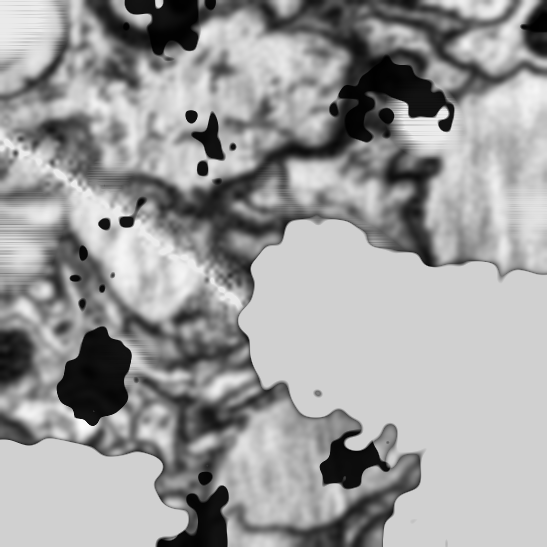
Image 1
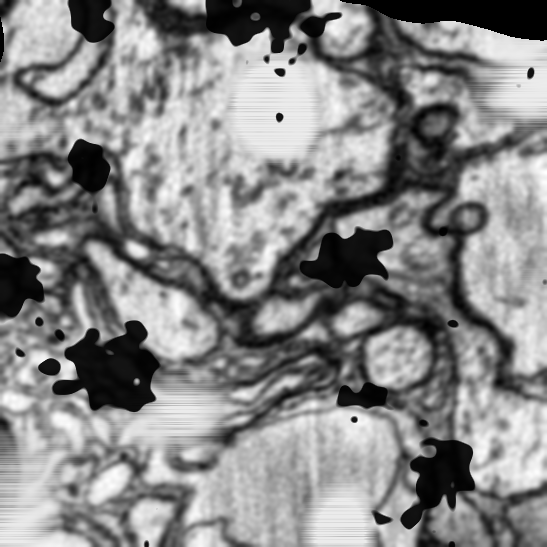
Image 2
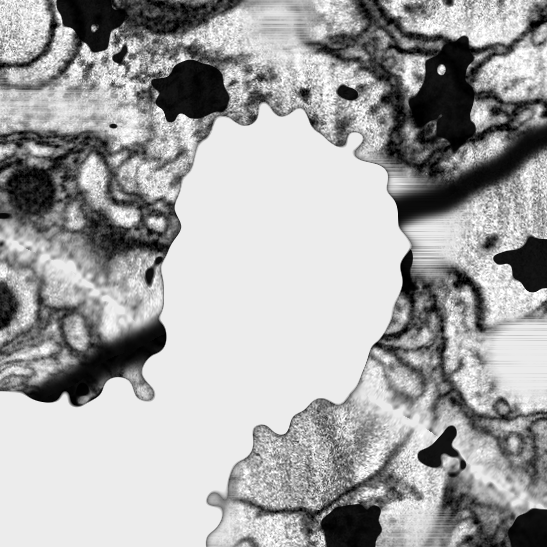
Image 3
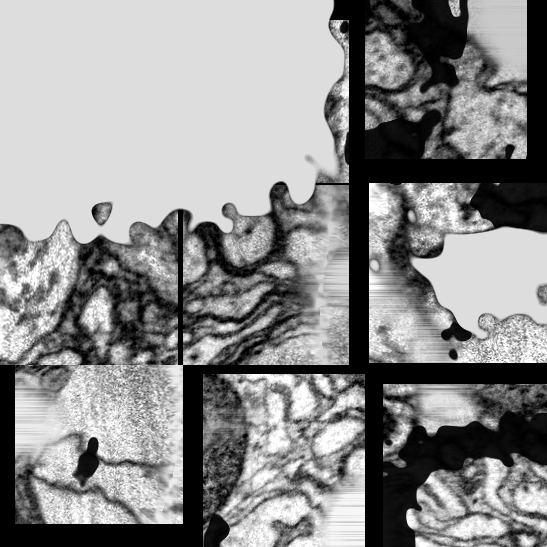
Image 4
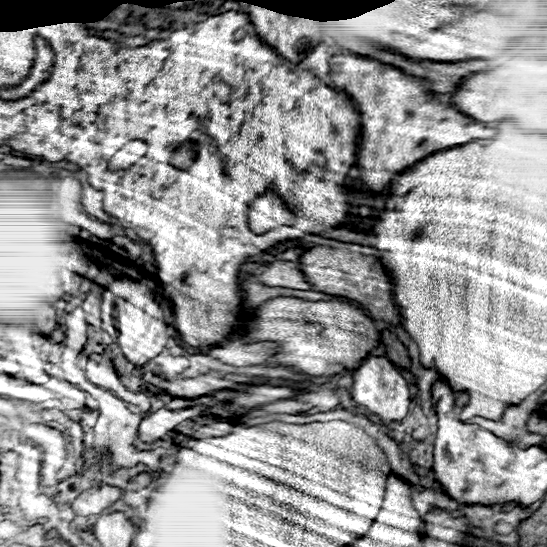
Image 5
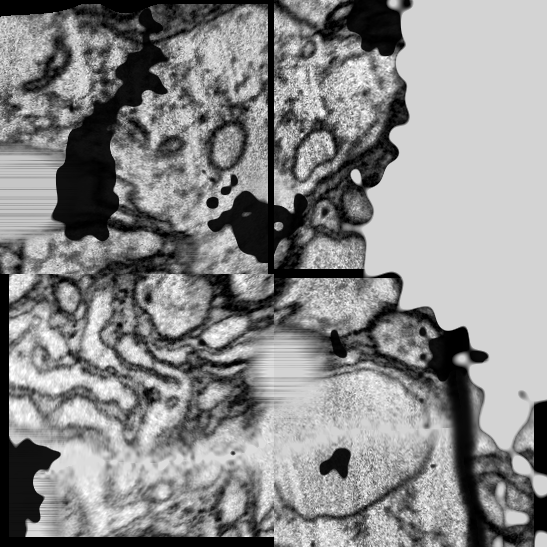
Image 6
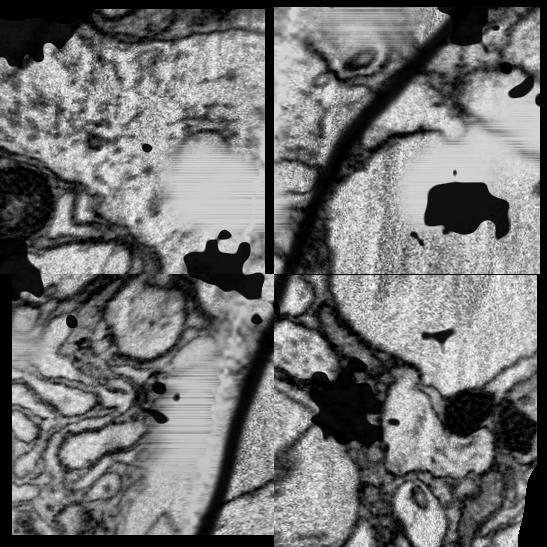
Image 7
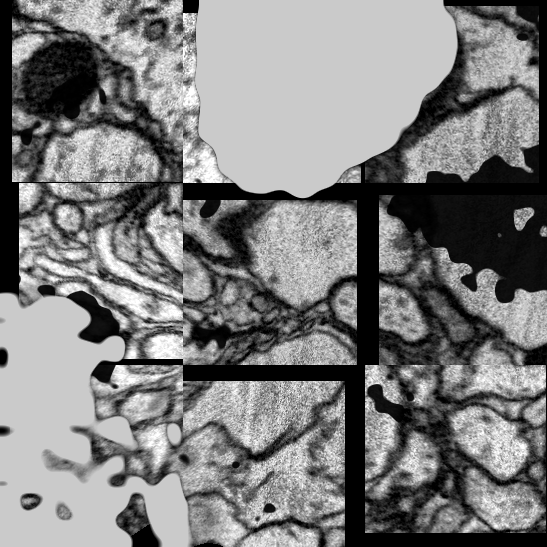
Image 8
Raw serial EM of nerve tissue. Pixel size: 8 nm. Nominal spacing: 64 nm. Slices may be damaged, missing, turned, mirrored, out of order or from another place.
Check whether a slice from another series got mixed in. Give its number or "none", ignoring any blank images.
none

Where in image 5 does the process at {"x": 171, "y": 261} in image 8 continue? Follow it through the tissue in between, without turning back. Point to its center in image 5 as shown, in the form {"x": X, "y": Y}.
{"x": 134, "y": 319}

